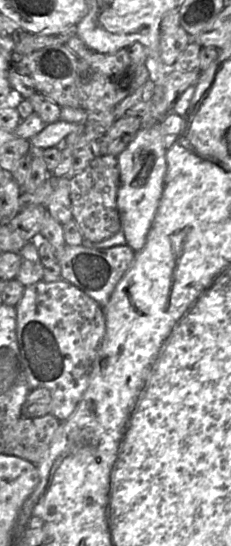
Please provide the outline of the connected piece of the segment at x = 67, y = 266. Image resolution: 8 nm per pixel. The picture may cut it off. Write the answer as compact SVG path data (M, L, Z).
M65 244L62 252L58 254L61 277L94 299L101 307L105 307L117 285L132 266L136 254L127 245L108 249L90 249L83 245L70 246Z

